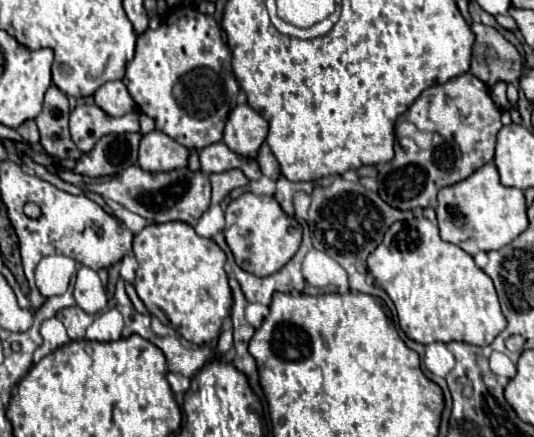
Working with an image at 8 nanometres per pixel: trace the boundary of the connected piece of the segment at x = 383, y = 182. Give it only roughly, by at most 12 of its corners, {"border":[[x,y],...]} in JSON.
{"border":[[464,73],[400,117],[430,149],[396,141],[378,195],[400,211],[494,159],[502,111]]}

